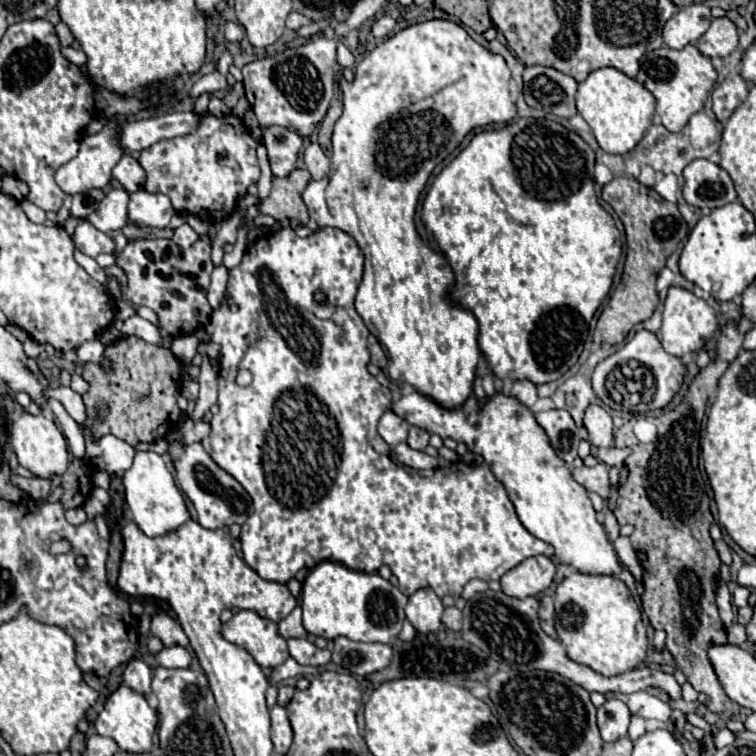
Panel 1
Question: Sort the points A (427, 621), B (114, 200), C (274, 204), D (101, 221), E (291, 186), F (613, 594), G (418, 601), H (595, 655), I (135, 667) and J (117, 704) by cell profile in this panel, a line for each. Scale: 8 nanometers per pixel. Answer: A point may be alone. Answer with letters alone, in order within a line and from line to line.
A G
B D
C E
F H
I
J

